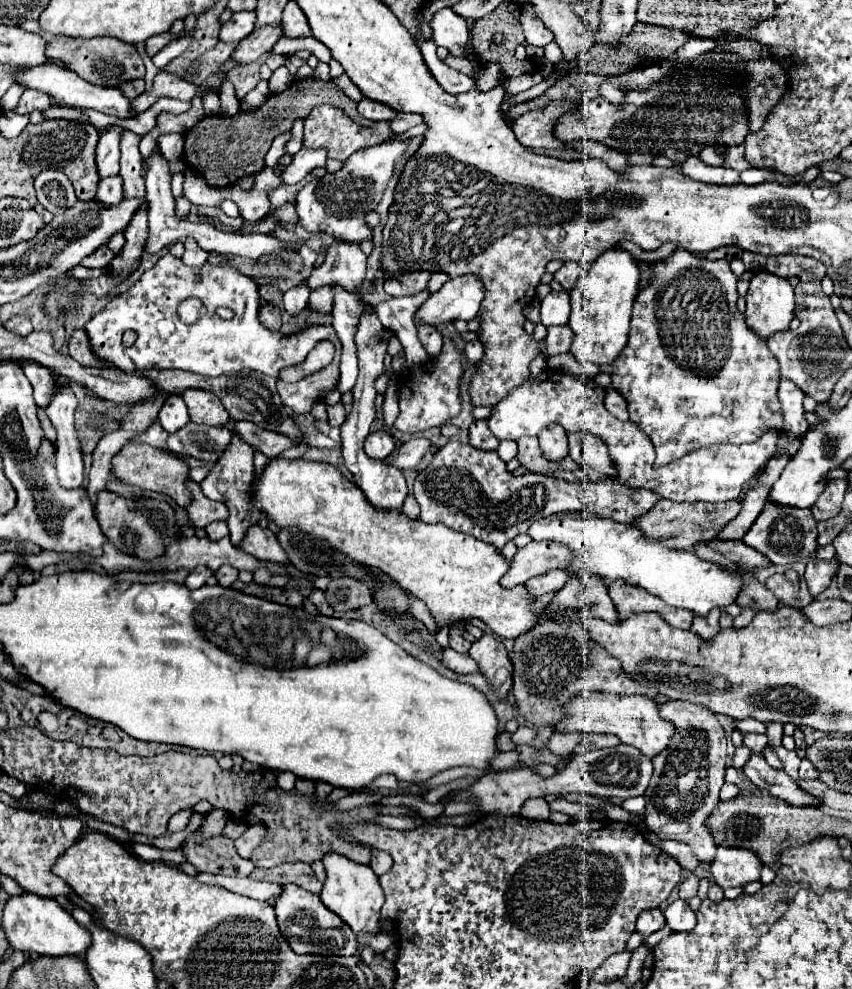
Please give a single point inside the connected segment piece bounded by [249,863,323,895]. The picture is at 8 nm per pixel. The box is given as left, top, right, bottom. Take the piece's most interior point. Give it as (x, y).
(301, 874)

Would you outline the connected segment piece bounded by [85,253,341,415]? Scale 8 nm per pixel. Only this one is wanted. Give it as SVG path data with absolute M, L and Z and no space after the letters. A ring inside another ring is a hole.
M167 253L149 271L145 271L135 285L99 309L97 315L85 323L85 333L89 337L89 345L93 345L93 355L119 371L131 373L145 369L183 369L205 377L219 377L223 373L241 369L253 369L263 375L279 377L283 367L303 363L307 353L319 341L331 341L335 345L335 357L327 367L303 377L297 383L285 383L277 379L281 401L297 415L309 413L313 403L319 401L321 395L333 389L333 385L339 381L341 343L335 335L335 329L319 325L291 337L281 337L281 333L269 331L261 325L257 317L257 303L259 295L255 281L241 275L239 271L209 263L203 267L189 267L181 259ZM187 297L197 297L207 307L207 313L203 313L195 325L185 325L177 317L177 307ZM219 307L233 309L235 317L231 321L221 319L215 313ZM127 329L137 333L137 341L131 347L125 347L121 341L121 335Z

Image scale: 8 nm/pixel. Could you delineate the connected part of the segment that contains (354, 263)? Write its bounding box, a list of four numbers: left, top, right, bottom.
[307,241,367,291]

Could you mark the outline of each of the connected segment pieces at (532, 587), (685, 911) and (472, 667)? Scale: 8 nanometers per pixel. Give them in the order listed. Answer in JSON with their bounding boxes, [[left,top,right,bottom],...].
[[525,569,569,599],[663,899,695,933],[437,649,477,673]]

